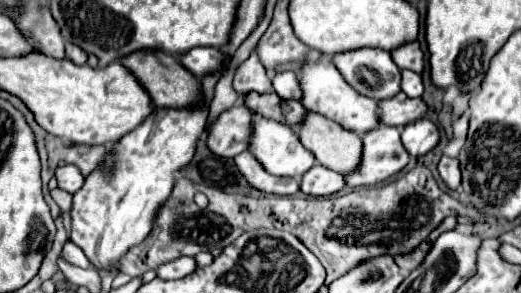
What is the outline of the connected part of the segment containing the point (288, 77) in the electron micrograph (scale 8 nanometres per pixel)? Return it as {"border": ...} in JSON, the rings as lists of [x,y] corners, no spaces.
{"border":[[[278,72],[272,76],[272,88],[282,100],[300,100],[298,92],[298,78],[294,72]]]}

